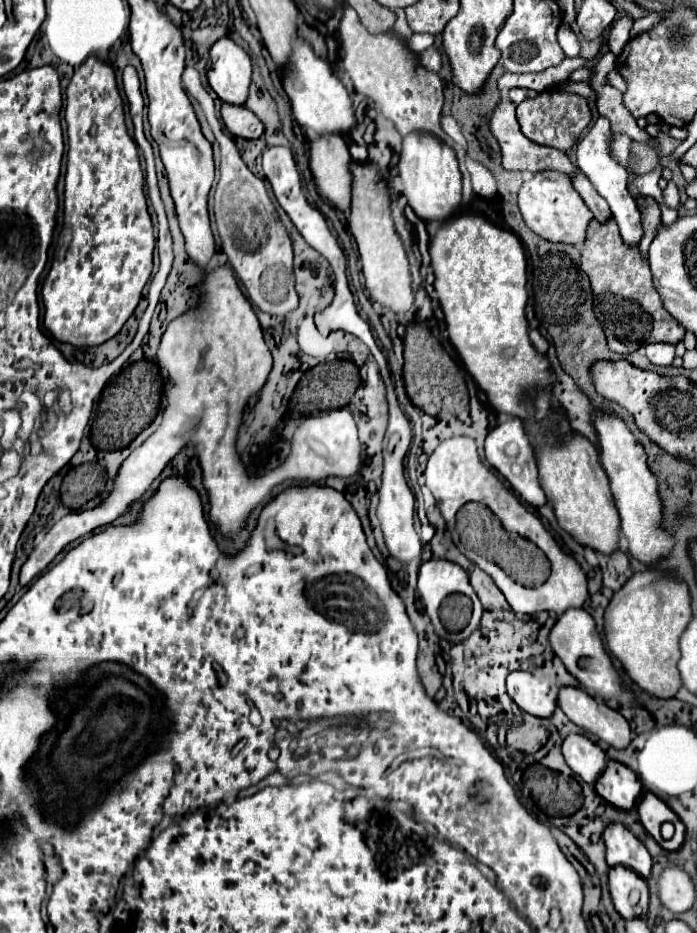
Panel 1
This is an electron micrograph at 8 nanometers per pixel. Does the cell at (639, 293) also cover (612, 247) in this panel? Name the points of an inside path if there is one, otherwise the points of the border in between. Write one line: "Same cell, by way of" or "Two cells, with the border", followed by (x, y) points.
Same cell, by way of (613, 276)

